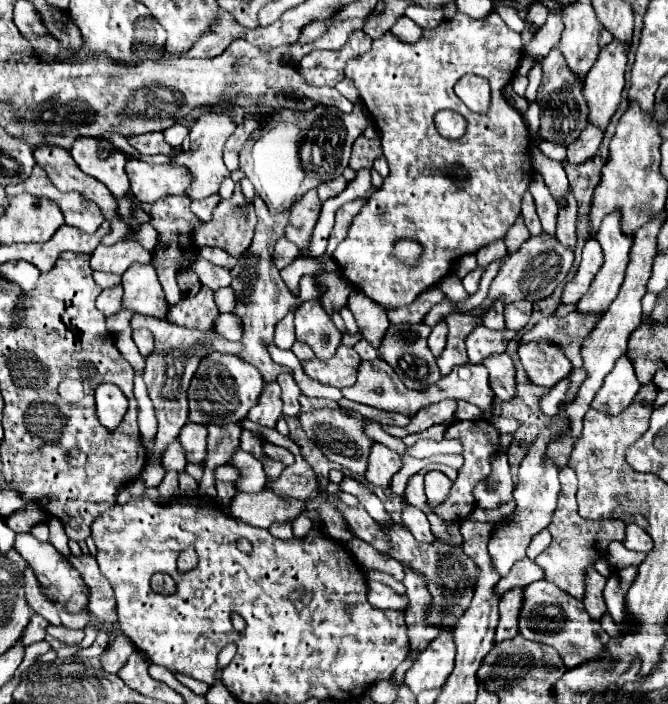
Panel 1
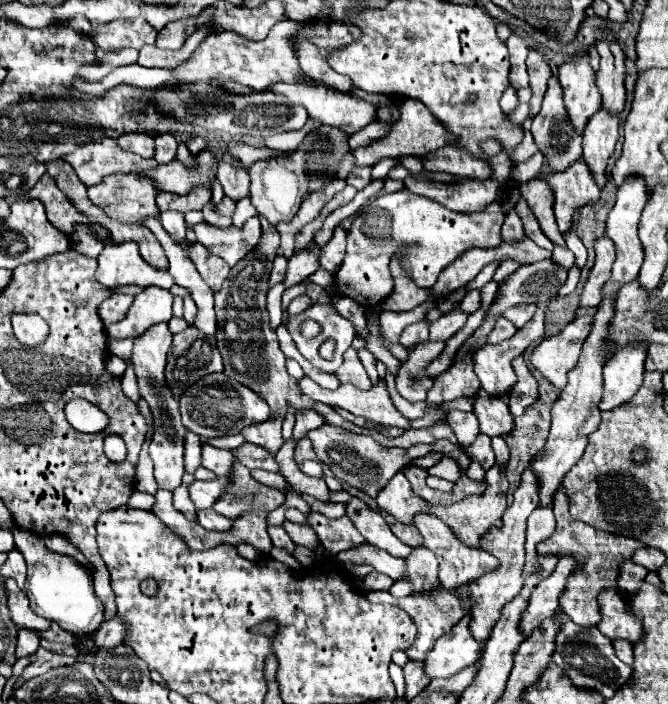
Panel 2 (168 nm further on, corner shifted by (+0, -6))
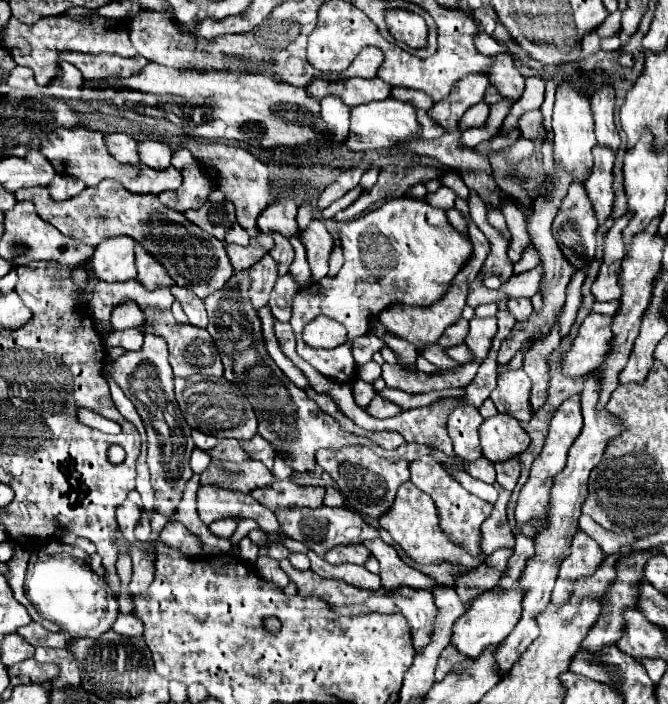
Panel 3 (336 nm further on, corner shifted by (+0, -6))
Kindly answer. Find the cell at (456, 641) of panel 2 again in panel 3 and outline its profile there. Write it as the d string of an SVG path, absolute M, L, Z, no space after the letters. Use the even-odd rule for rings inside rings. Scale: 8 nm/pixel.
M514 582L510 590L504 590L504 594L478 596L476 602L472 602L472 606L468 606L466 612L454 622L450 646L454 646L456 652L462 656L478 658L488 646L502 642L512 632L516 618L520 618L520 584L518 582Z

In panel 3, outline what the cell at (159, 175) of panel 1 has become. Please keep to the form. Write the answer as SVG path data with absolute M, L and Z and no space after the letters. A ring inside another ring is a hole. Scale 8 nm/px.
M108 184L84 188L78 196L68 200L54 200L46 186L25 188L15 192L17 201L34 202L38 216L58 228L68 238L80 240L88 246L98 246L100 242L116 236L130 236L142 244L142 248L154 254L168 270L172 280L180 286L190 286L196 296L206 298L220 290L232 276L232 264L228 262L224 242L216 240L212 234L198 226L192 226L180 212L170 210L160 204L154 194L132 194L126 188L108 188Z

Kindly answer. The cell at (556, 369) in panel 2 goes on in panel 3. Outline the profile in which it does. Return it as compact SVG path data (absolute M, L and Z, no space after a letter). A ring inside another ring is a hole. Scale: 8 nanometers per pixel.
M588 314L574 338L570 350L562 356L562 374L570 378L586 376L604 360L612 340L610 316Z

